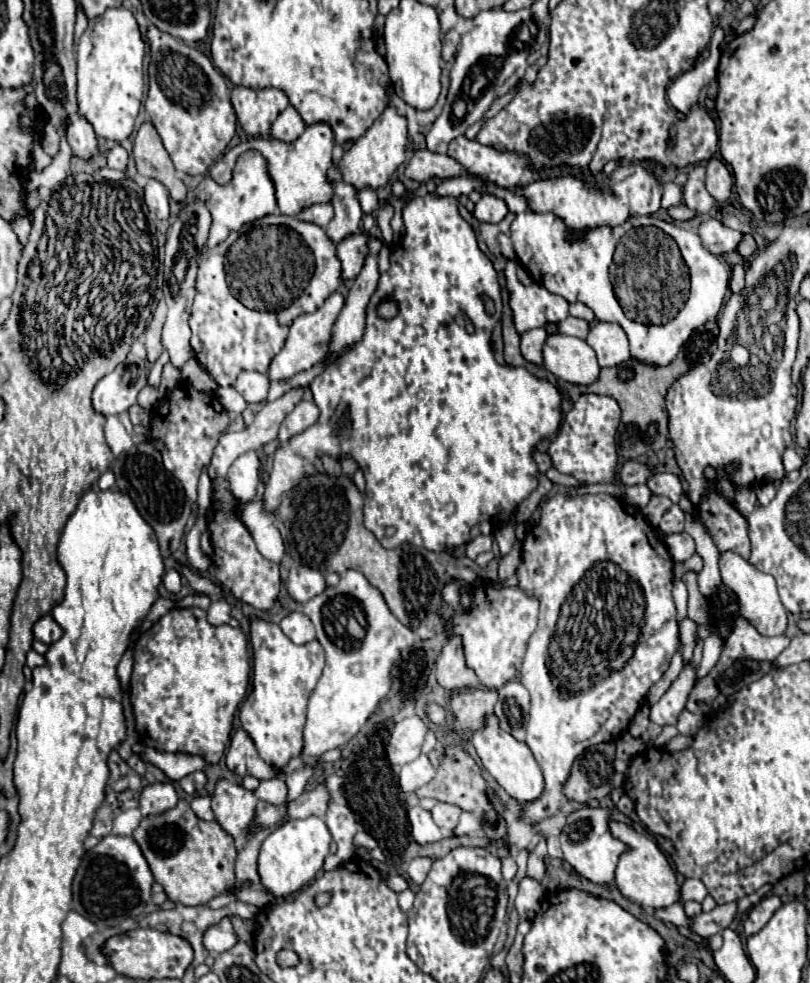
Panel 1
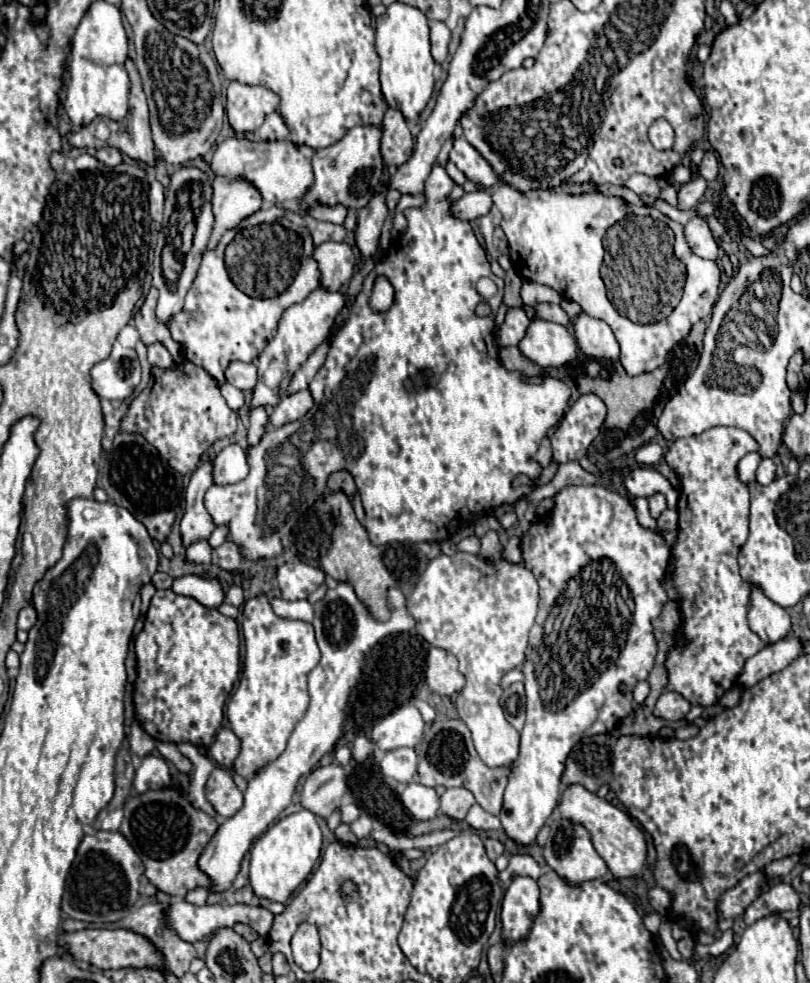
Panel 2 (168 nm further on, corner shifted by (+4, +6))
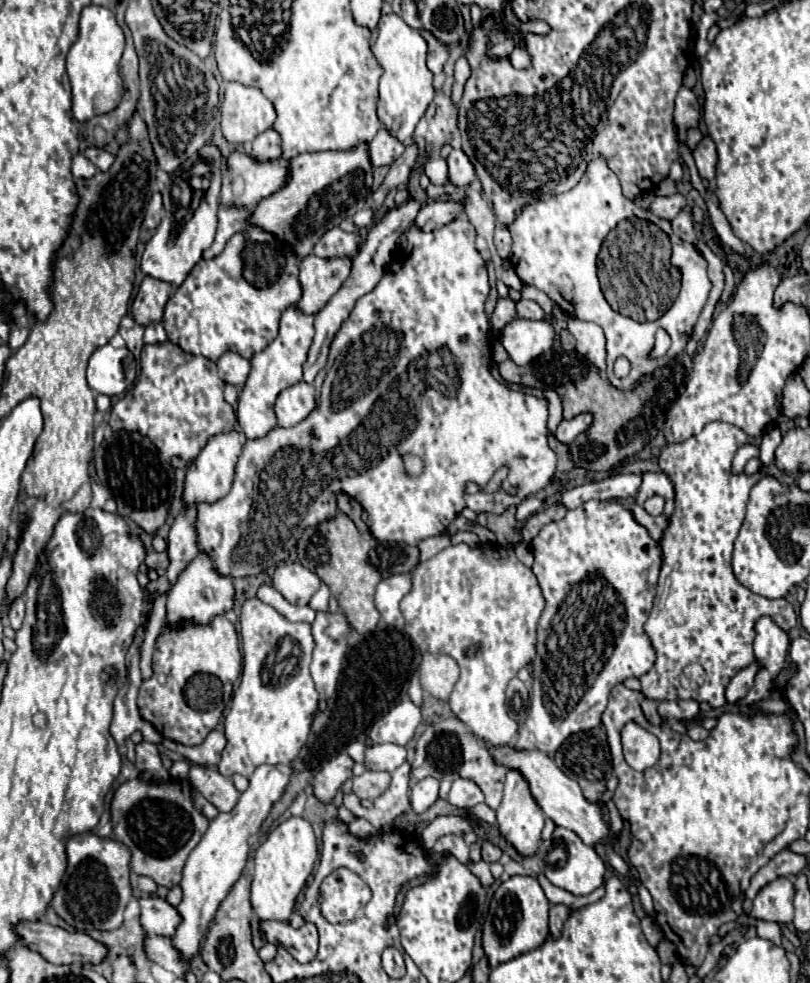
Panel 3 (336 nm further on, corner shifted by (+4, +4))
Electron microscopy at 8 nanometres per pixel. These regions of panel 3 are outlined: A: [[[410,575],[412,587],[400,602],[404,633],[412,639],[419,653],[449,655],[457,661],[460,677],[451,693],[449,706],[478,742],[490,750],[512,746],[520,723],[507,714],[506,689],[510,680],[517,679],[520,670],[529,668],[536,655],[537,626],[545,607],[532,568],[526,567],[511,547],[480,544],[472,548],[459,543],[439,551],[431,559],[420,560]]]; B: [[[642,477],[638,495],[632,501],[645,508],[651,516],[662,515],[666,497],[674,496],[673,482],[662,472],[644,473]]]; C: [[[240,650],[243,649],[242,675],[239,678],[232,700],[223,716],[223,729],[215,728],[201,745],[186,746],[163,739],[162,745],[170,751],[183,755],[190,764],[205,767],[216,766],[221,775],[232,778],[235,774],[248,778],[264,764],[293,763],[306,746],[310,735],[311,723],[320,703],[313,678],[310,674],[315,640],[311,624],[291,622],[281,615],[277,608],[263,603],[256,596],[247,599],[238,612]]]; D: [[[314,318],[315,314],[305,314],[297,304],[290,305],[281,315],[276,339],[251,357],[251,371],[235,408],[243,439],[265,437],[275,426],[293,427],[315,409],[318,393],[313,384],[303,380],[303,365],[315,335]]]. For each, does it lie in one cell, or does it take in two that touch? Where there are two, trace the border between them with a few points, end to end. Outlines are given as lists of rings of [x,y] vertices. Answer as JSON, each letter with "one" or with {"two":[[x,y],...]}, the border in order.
{"A":"one","B":{"two":[[665,497],[655,494],[650,496],[641,505]]},"C":{"two":[[223,729],[226,744],[217,766]]},"D":{"two":[[302,380],[287,386],[276,397],[273,411],[277,425]]}}

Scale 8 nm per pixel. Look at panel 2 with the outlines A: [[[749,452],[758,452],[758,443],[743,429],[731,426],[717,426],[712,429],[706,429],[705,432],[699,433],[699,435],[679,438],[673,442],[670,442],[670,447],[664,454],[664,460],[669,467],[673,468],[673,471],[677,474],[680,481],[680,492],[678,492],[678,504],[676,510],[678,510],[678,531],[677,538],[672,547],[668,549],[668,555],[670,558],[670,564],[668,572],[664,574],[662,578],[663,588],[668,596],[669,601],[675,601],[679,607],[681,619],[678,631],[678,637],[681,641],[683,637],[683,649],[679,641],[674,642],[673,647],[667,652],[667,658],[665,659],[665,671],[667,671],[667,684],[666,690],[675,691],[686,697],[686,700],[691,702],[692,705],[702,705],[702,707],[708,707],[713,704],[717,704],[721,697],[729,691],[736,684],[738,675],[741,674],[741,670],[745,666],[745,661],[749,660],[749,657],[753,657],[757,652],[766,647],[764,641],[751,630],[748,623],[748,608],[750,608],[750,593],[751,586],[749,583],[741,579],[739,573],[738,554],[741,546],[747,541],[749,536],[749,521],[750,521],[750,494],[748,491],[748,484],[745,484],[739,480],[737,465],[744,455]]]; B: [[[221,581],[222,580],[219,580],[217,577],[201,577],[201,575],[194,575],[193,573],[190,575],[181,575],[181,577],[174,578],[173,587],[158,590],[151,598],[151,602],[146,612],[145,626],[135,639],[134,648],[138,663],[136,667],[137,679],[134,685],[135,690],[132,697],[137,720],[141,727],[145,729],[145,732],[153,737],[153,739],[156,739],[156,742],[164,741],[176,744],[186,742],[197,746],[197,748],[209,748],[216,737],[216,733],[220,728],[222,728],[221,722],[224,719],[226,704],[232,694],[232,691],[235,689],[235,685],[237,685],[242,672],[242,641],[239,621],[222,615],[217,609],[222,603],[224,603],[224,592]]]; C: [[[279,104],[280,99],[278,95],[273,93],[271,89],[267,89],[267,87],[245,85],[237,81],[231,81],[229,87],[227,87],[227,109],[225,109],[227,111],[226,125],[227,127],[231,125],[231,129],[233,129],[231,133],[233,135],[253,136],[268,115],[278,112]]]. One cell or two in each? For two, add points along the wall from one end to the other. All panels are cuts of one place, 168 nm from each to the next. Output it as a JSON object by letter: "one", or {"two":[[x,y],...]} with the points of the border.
{"A":"one","B":{"two":[[169,588],[177,594],[191,596],[209,608],[216,608]]},"C":"one"}

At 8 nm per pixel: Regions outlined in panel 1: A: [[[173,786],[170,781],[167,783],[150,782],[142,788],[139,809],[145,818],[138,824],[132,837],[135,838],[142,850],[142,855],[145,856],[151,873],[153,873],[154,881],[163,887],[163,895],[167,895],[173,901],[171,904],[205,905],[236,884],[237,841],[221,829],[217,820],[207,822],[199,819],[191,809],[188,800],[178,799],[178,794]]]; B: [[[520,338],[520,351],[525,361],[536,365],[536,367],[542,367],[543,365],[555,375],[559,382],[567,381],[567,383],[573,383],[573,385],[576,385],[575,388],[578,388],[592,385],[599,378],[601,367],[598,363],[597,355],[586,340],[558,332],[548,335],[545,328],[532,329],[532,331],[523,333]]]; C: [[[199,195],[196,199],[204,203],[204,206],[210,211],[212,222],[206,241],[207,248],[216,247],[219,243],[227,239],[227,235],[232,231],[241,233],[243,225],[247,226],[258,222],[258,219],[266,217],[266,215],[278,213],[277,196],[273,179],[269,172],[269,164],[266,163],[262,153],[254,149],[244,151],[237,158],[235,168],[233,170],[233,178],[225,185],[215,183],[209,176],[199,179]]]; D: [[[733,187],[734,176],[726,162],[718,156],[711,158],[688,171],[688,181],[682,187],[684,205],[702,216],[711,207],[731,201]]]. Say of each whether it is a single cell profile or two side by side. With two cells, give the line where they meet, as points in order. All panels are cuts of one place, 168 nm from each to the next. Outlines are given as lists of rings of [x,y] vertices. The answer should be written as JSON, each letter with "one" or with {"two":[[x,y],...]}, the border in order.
{"A":{"two":[[178,799],[167,810],[145,817]]},"B":{"two":[[548,335],[541,351],[543,364]]},"C":"one","D":{"two":[[705,163],[705,188],[717,204]]}}

